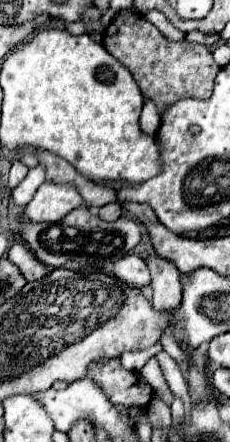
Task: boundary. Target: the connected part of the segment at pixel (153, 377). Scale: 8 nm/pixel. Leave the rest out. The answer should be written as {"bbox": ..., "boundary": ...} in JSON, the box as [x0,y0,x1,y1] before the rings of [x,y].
{"bbox":[139,359,173,405],"boundary":[[[149,359],[149,361],[143,365],[143,369],[141,369],[139,373],[141,373],[143,379],[155,389],[157,397],[163,399],[163,401],[167,401],[167,403],[171,405],[171,401],[173,401],[173,393],[169,391],[167,383],[165,383],[165,379],[163,379],[163,373],[161,373],[161,369],[159,369],[157,359]]]}

